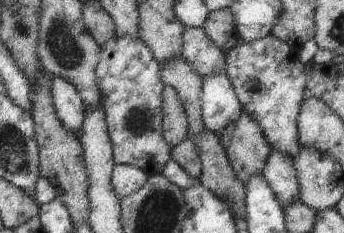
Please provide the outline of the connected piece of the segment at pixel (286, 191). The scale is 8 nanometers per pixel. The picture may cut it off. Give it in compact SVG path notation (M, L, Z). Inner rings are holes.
M271 148L262 169L262 176L274 191L282 207L298 199L299 184L294 161L291 156Z

